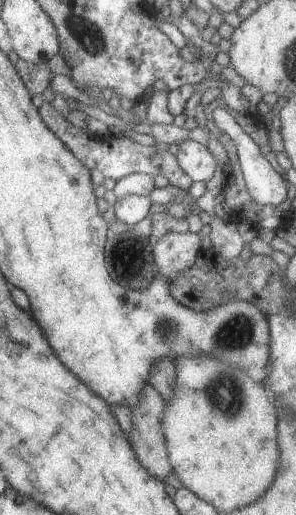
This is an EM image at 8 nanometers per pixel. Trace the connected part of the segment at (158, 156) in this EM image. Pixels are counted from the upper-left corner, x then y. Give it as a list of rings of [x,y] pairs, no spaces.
[[[44,101],[39,107],[40,115],[43,117],[44,123],[47,123],[50,129],[72,150],[82,163],[90,171],[97,169],[105,177],[109,177],[118,181],[120,178],[139,173],[164,175],[170,180],[171,185],[174,185],[184,191],[188,191],[194,183],[193,179],[182,169],[179,164],[177,156],[172,155],[166,151],[163,142],[157,141],[158,146],[141,146],[133,143],[127,138],[116,138],[112,135],[106,135],[104,138],[90,137],[86,131],[71,124],[59,111],[54,109],[54,105],[50,102]]]

